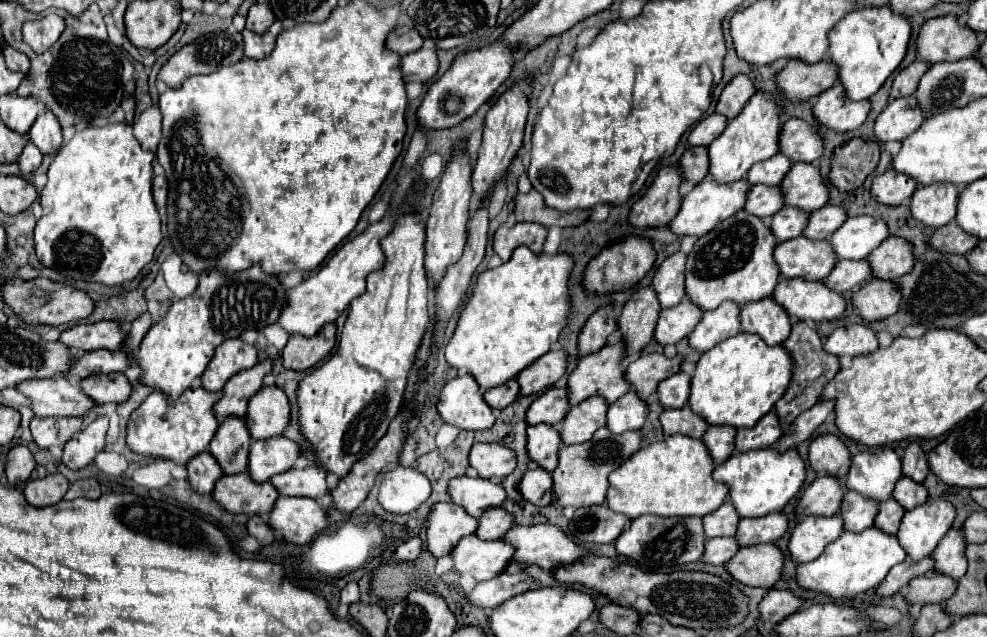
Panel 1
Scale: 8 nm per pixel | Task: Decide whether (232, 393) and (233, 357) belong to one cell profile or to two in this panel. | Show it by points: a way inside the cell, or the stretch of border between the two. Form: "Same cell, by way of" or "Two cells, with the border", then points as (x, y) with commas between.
Two cells, with the border (222, 391), (233, 375), (237, 375), (237, 373), (245, 369), (251, 369), (258, 362)

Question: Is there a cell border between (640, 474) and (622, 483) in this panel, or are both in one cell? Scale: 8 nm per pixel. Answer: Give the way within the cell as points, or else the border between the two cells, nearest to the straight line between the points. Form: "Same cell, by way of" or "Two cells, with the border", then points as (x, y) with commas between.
Same cell, by way of (631, 477)

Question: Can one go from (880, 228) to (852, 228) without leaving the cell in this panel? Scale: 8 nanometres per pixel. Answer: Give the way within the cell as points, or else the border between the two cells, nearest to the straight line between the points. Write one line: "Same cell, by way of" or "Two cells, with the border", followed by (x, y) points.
Same cell, by way of (878, 230), (865, 228)

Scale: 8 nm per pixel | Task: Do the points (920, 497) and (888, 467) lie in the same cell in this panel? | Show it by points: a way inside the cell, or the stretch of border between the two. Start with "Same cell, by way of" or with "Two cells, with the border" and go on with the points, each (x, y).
Two cells, with the border (892, 498), (892, 492), (894, 491), (895, 485), (898, 483), (898, 480), (902, 476)

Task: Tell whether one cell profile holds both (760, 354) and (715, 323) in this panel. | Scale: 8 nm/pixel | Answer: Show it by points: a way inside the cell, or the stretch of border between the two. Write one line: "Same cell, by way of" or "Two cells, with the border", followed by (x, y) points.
Two cells, with the border (702, 354), (715, 347), (715, 345), (722, 343), (725, 339), (738, 335), (740, 332)

